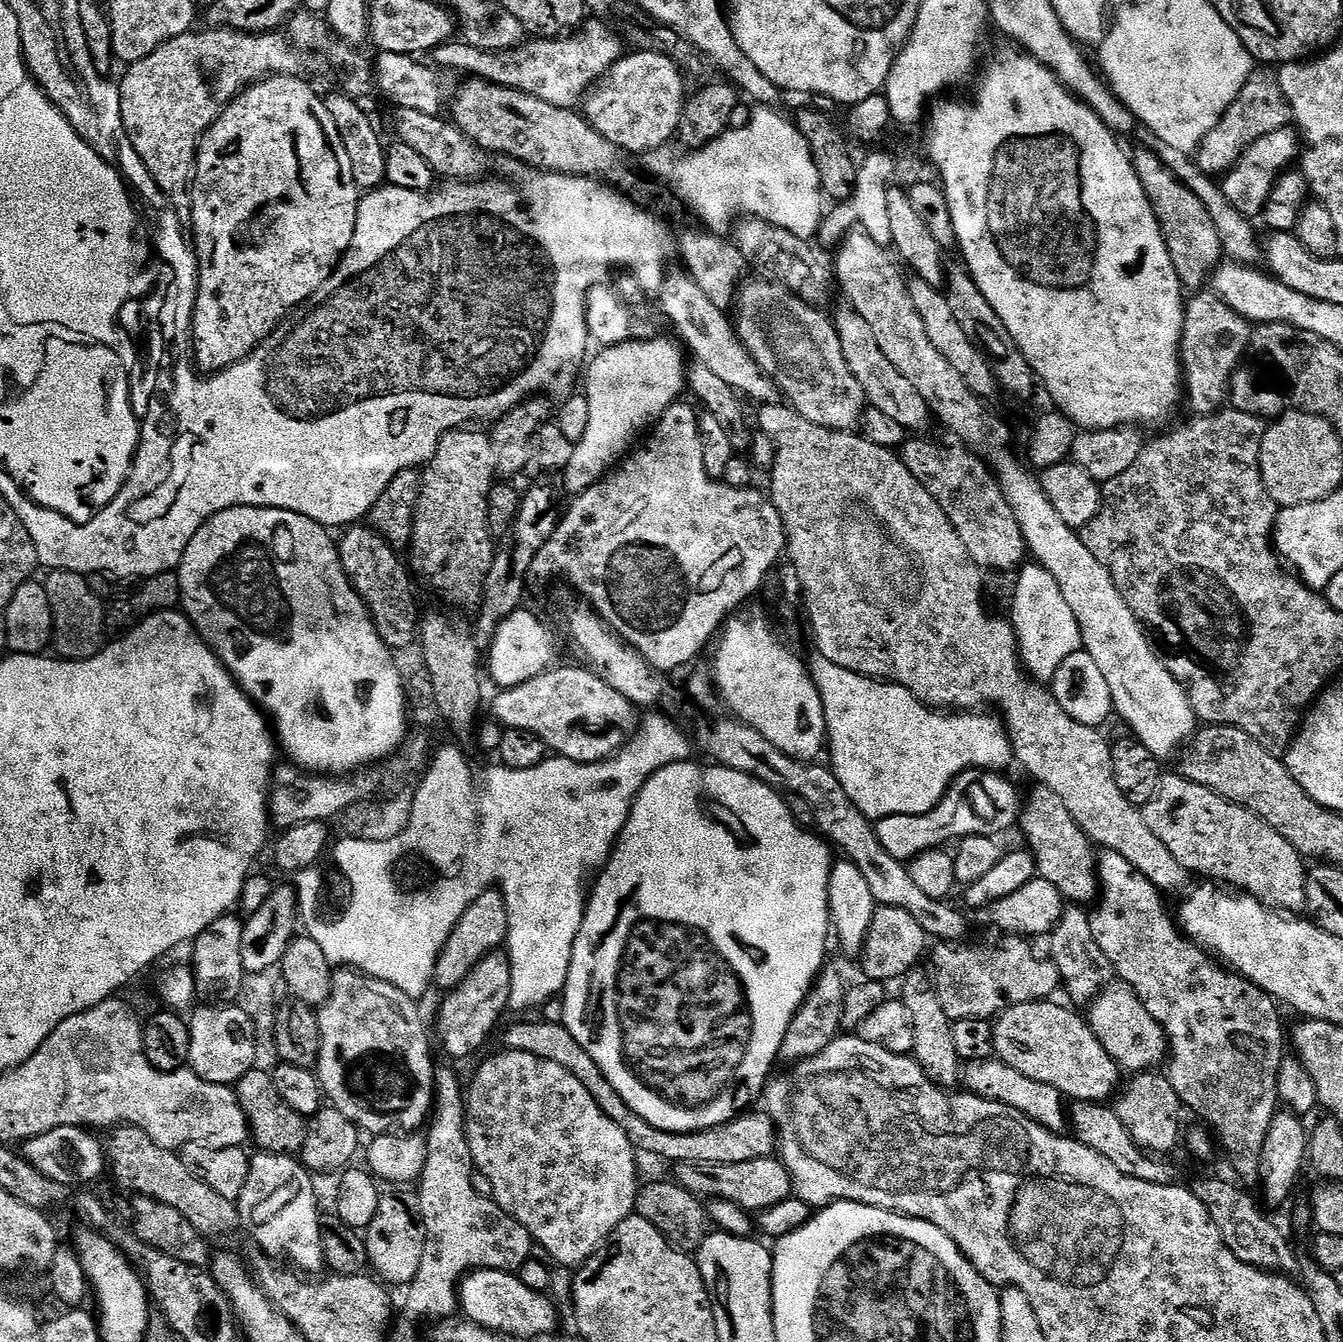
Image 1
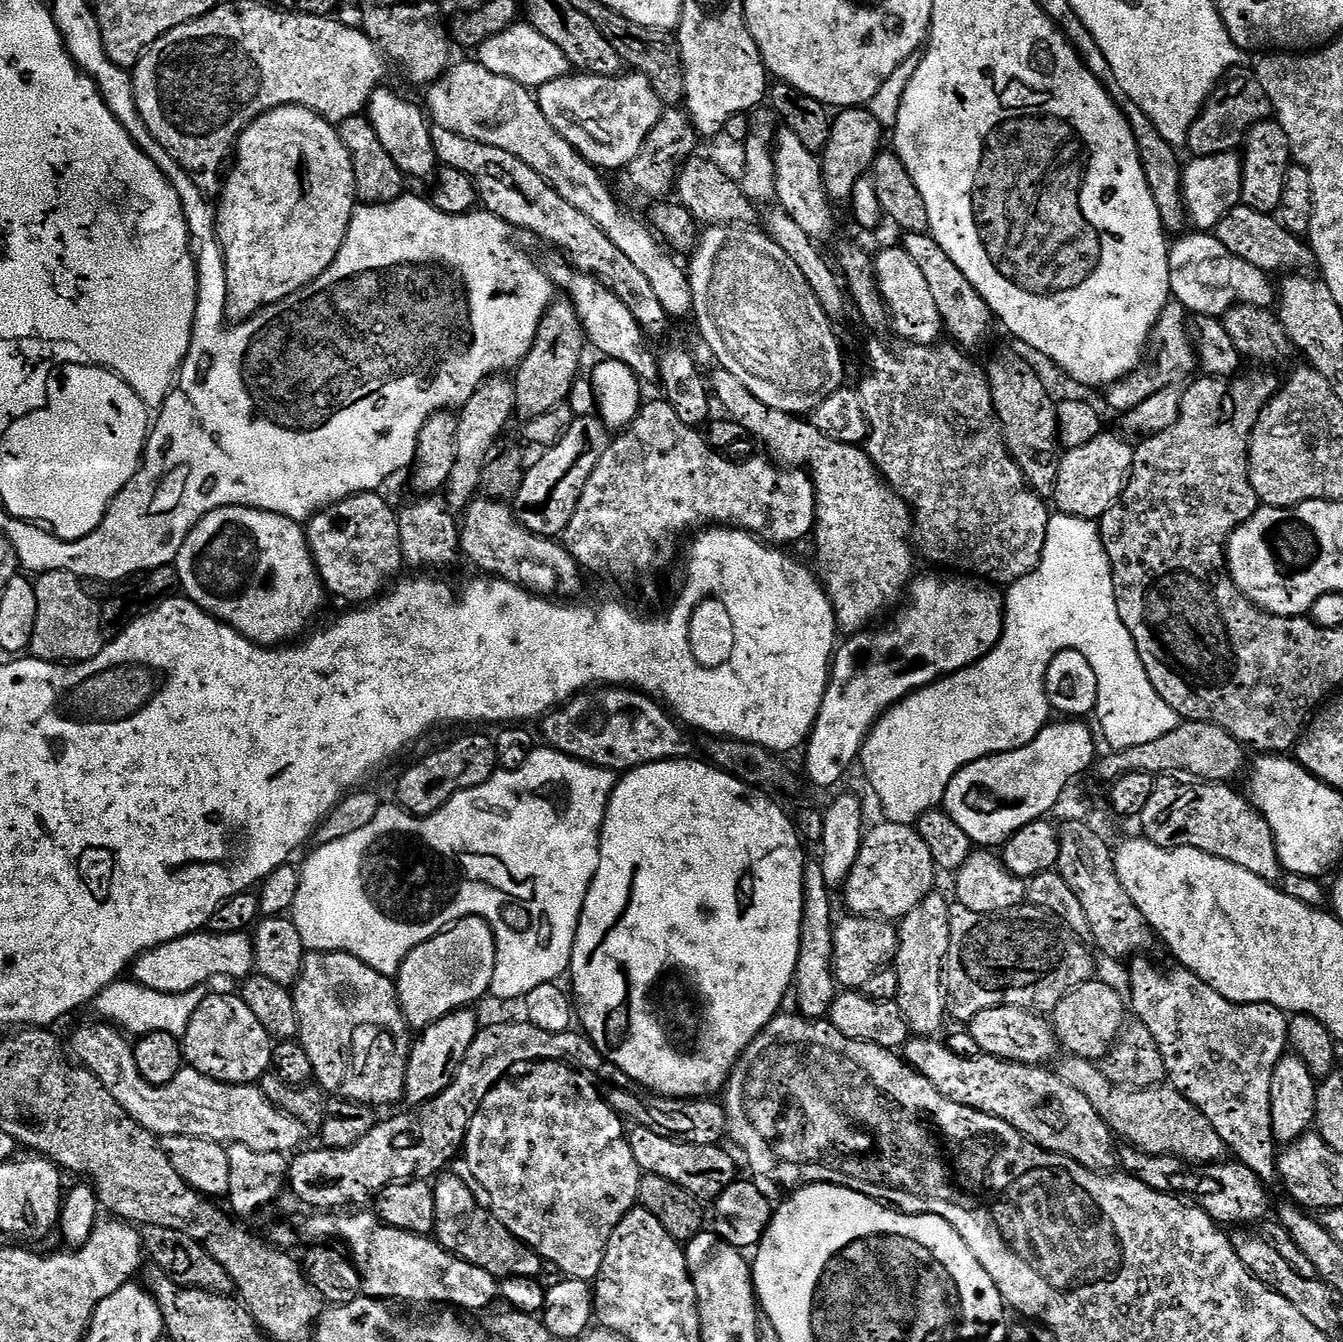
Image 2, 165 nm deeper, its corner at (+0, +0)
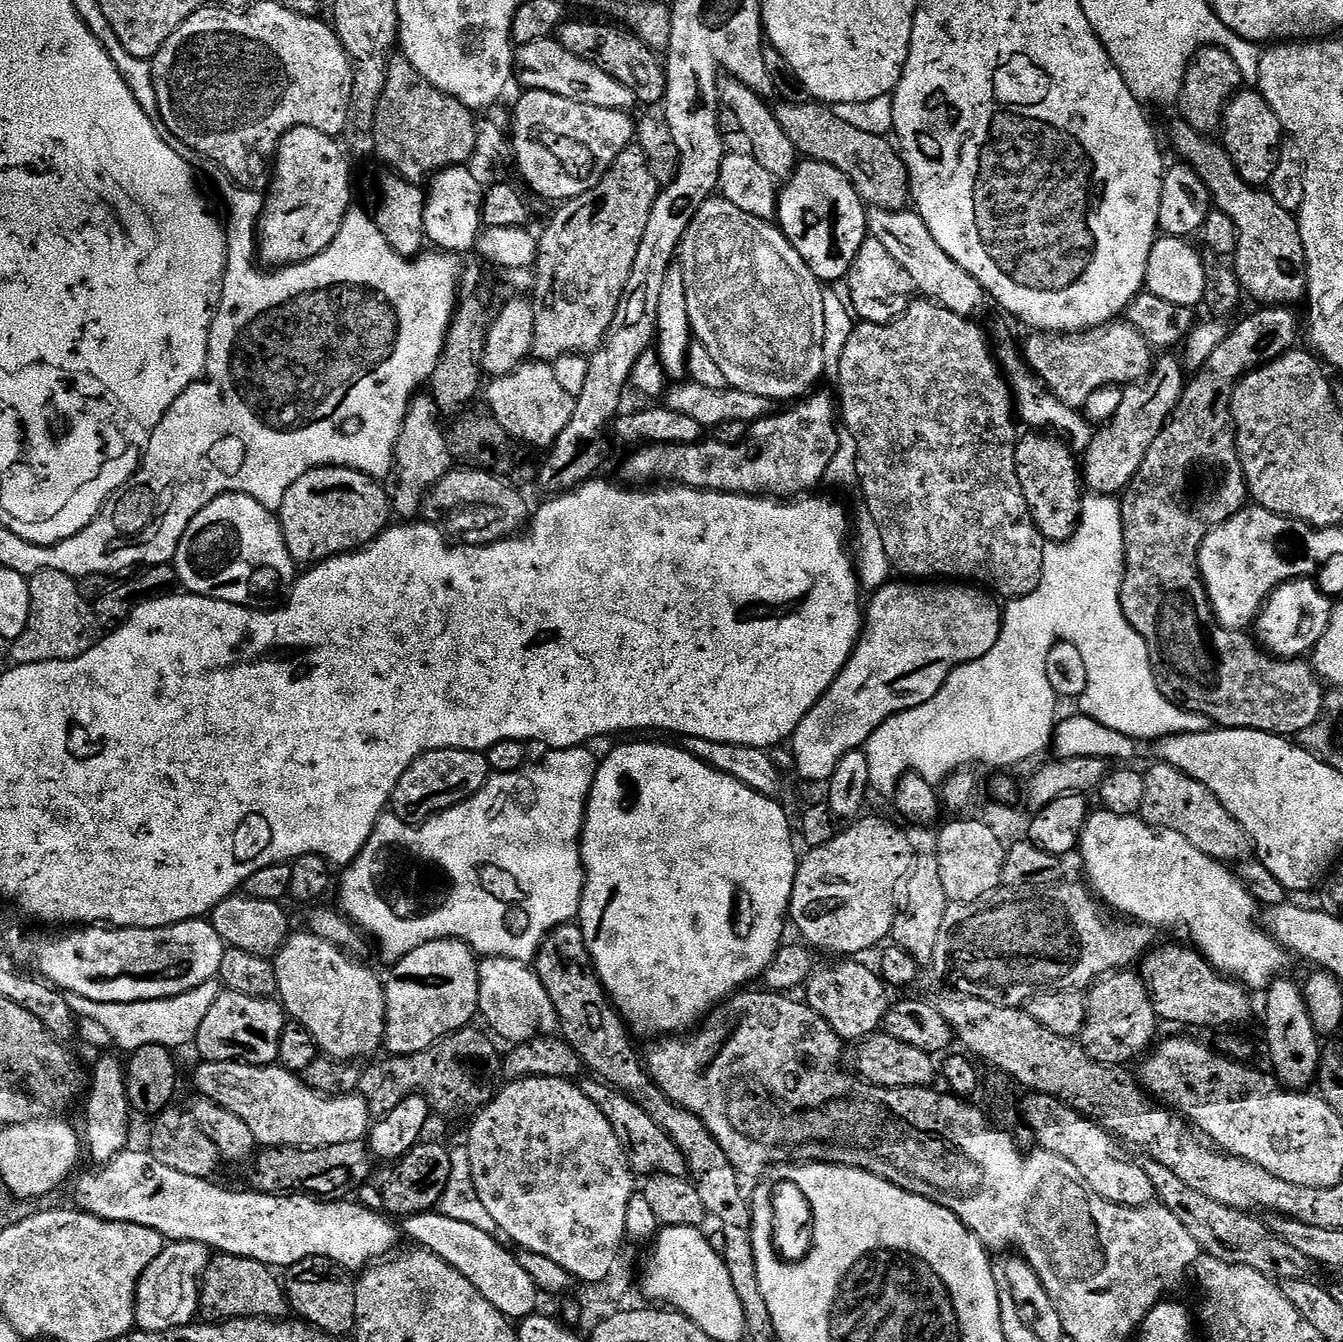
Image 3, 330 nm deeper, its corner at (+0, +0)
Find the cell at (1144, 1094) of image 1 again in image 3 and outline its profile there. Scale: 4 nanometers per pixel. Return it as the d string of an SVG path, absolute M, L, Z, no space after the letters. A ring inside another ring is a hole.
M1117 970L1101 976L1087 989L1086 1015L1078 1042L1091 1060L1124 1066L1129 1063L1127 1060L1143 1057L1153 1047L1157 1039L1156 1024L1158 1017L1139 975L1132 970Z

